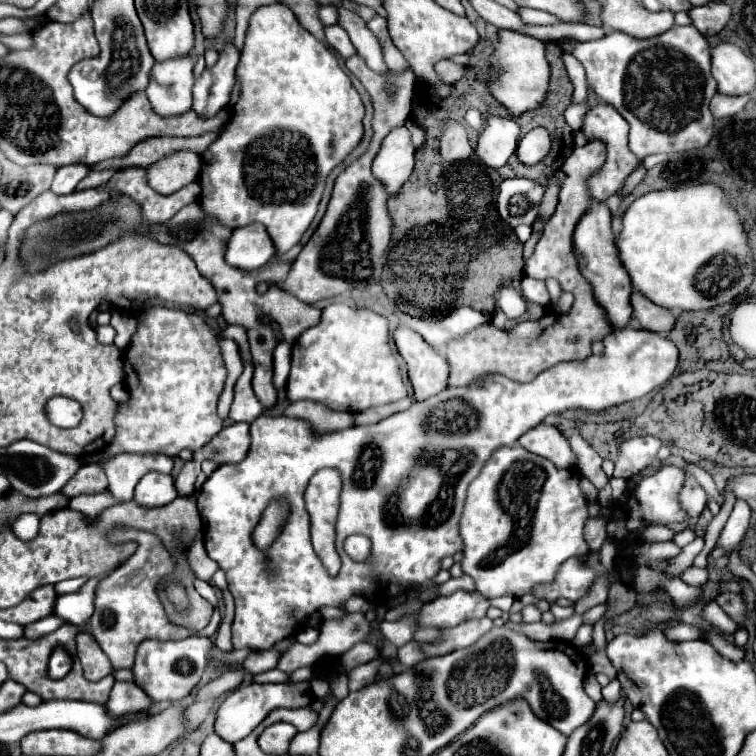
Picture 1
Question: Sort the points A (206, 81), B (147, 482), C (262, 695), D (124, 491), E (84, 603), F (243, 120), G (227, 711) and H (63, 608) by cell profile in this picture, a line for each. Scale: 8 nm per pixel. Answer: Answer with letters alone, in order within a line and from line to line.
A
B
C G
D
E H
F

